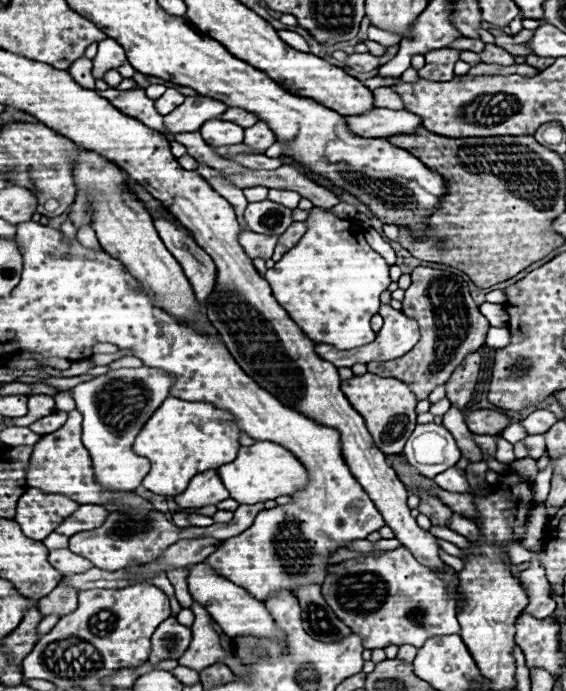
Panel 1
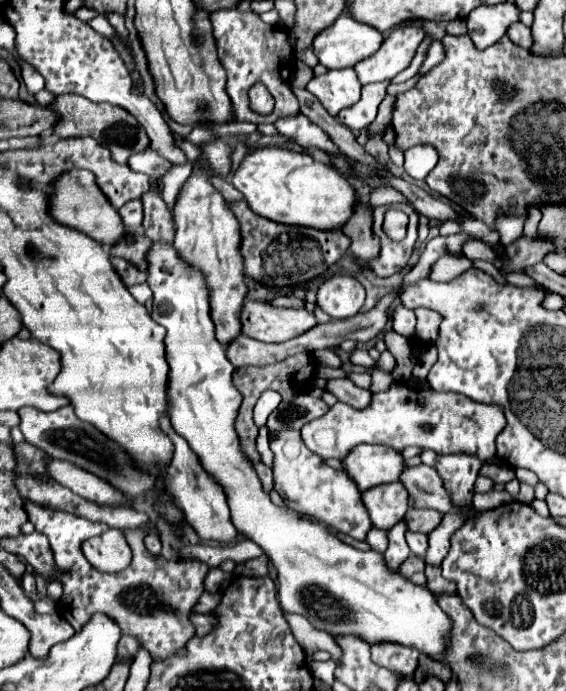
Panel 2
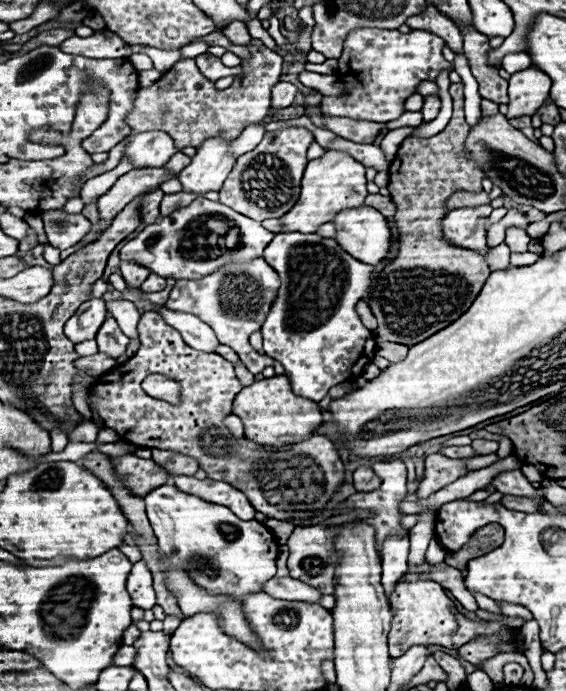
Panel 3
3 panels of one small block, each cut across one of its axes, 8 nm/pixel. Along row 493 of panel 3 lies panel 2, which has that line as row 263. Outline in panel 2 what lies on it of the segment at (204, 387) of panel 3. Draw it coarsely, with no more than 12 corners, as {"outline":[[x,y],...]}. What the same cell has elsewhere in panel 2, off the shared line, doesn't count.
{"outline":[[244,200],[240,220],[246,278],[298,286],[350,248],[342,230],[276,224]]}

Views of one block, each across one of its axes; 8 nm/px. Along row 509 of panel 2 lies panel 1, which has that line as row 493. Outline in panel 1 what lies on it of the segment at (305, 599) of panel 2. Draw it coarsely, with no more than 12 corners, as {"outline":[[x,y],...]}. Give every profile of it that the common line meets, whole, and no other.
{"outline":[[274,442],[240,446],[218,472],[244,504],[288,496],[308,482]]}

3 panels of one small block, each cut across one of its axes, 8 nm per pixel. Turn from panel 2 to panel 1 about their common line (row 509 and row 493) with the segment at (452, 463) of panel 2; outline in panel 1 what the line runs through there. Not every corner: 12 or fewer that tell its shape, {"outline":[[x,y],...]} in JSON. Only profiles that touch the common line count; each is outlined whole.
{"outline":[[456,466],[434,478],[440,488],[458,494],[470,492],[466,472]]}

